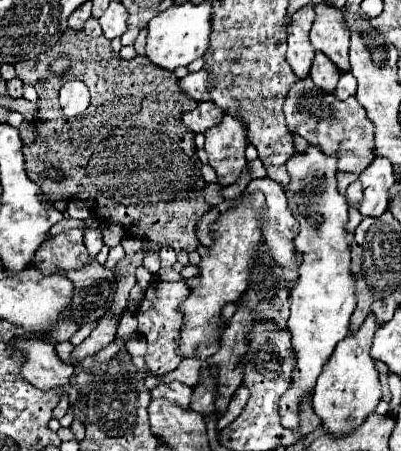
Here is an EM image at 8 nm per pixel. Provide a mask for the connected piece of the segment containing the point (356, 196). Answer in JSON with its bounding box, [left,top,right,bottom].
[345,180,363,207]

